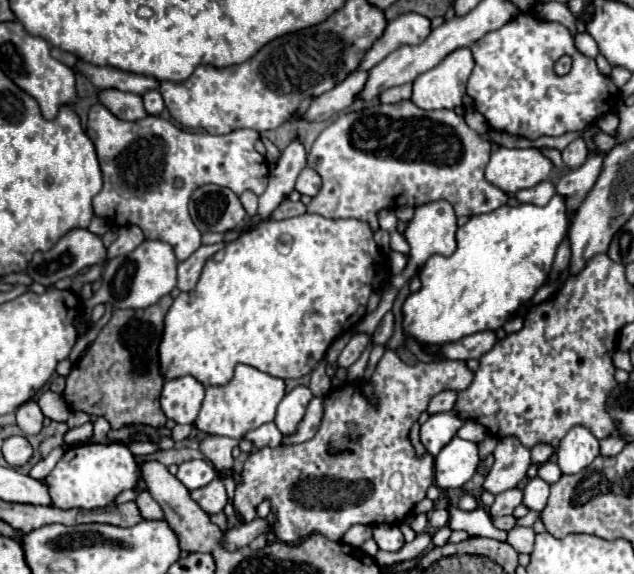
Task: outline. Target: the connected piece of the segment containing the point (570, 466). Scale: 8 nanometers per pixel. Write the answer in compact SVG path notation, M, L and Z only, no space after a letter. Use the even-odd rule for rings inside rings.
M574 426L560 442L556 456L564 474L576 474L600 454L598 438L584 426Z

